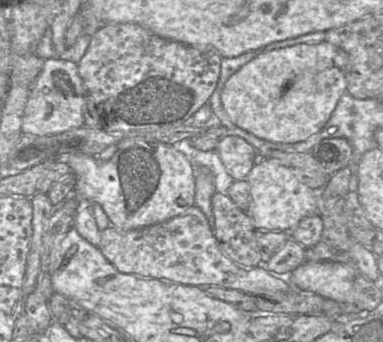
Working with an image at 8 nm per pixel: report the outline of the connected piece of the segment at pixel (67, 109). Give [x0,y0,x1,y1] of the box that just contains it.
[21,59,87,135]

